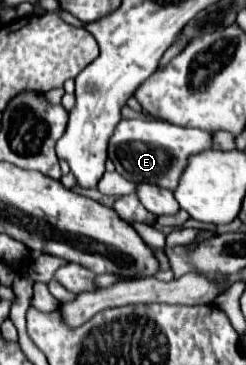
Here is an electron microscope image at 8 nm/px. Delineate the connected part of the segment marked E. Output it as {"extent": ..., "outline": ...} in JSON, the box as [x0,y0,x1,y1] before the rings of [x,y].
{"extent":[108,120,214,192],"outline":[[[120,120],[114,136],[110,138],[108,158],[114,162],[116,172],[122,174],[126,180],[132,180],[136,184],[156,184],[174,192],[180,180],[180,172],[184,172],[188,164],[188,156],[210,150],[212,136],[214,134],[196,128],[184,128],[158,120]]]}

